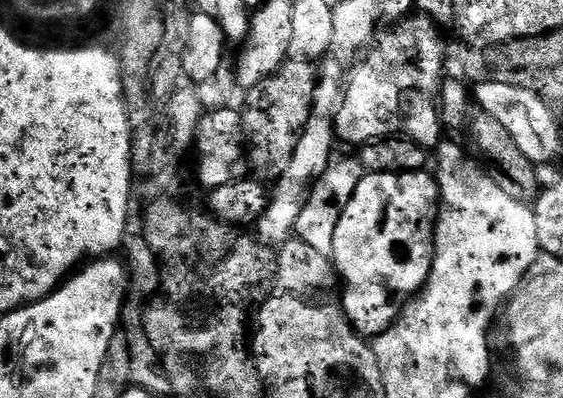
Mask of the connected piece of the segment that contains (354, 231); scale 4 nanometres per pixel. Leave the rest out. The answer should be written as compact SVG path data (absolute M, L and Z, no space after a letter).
M366 173L362 177L335 228L331 255L343 283L345 315L358 334L376 336L388 330L411 296L429 281L438 213L439 191L432 173Z

